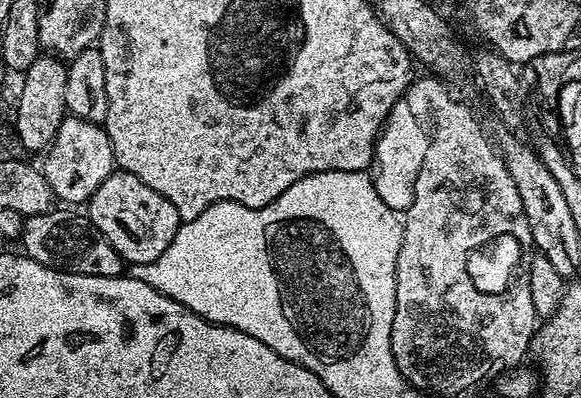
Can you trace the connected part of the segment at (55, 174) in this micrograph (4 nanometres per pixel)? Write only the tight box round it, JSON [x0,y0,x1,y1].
[41,117,116,204]

